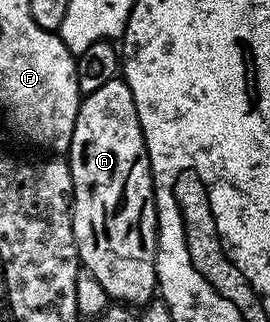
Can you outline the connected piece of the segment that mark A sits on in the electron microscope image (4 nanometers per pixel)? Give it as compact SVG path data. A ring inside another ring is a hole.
M117 77L106 81L106 85L101 85L94 89L94 93L83 96L80 100L80 112L74 125L72 140L66 152L68 168L72 174L72 228L74 229L74 241L80 254L80 262L83 270L88 271L96 278L96 283L109 295L109 300L123 301L125 304L143 305L151 303L158 291L156 281L156 192L152 190L152 165L148 162L148 150L144 144L144 134L138 121L138 109L134 105L132 90L123 78Z

